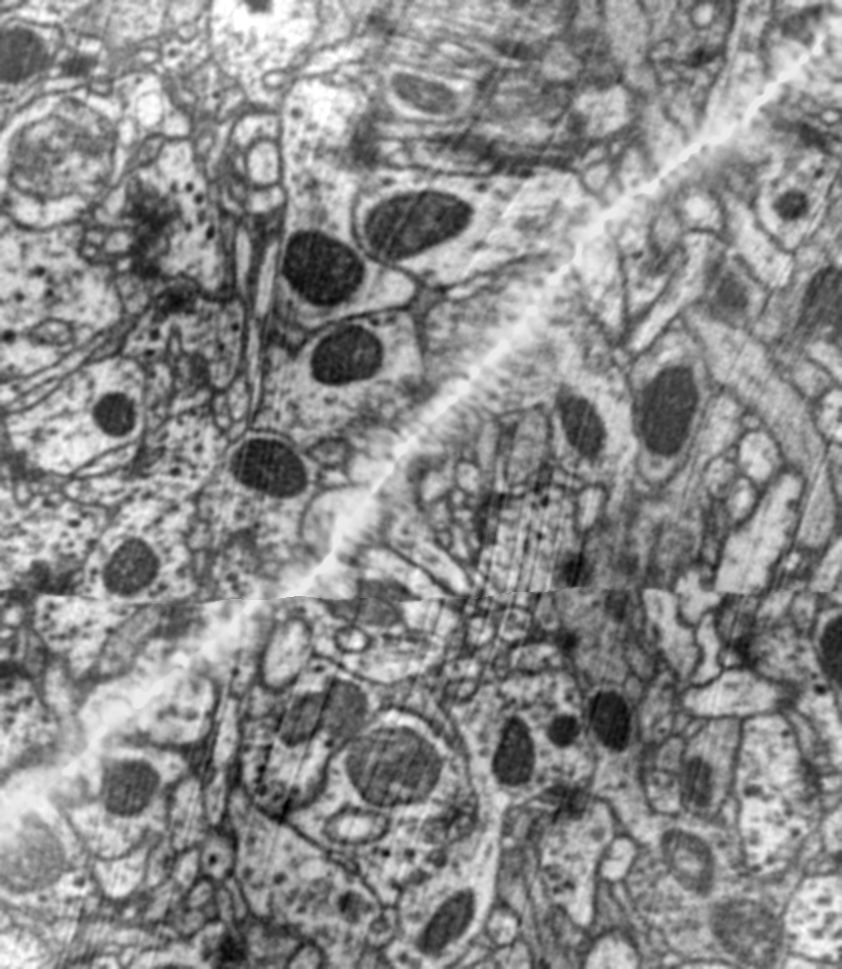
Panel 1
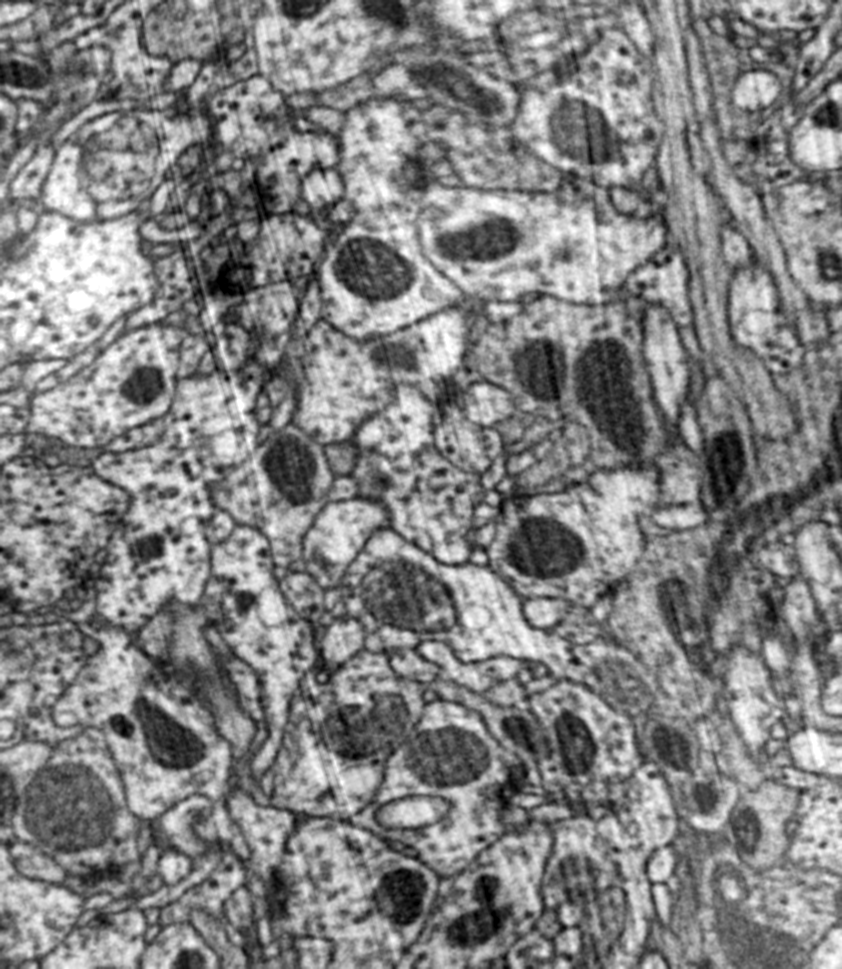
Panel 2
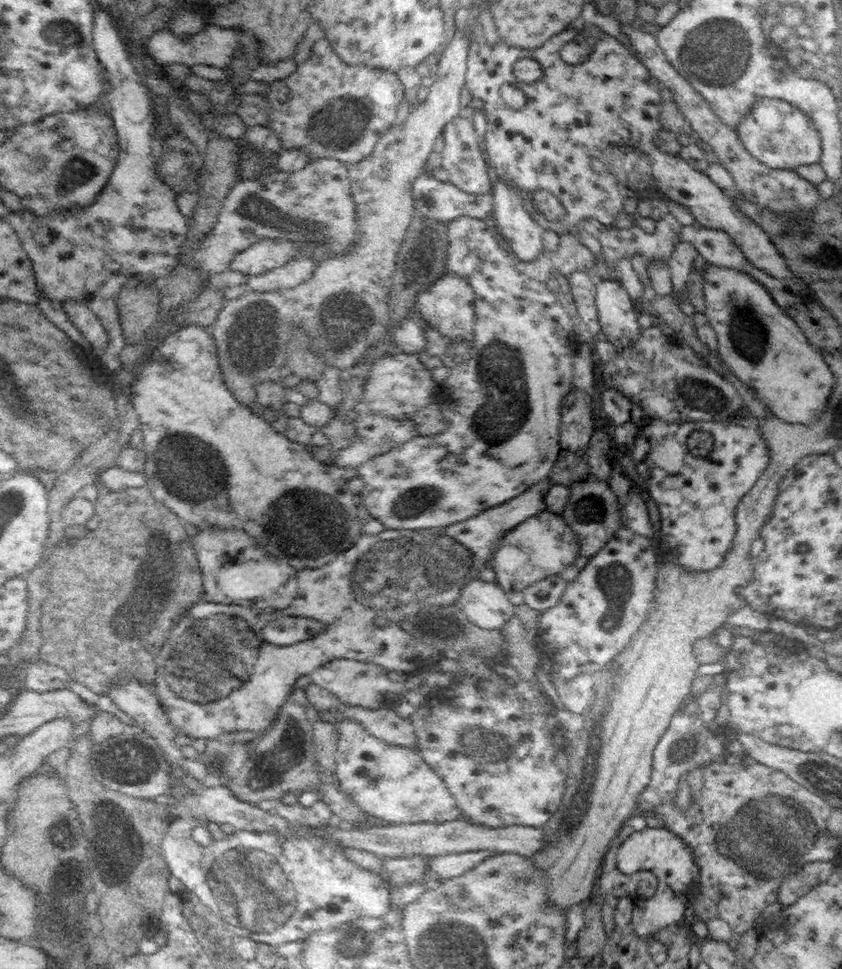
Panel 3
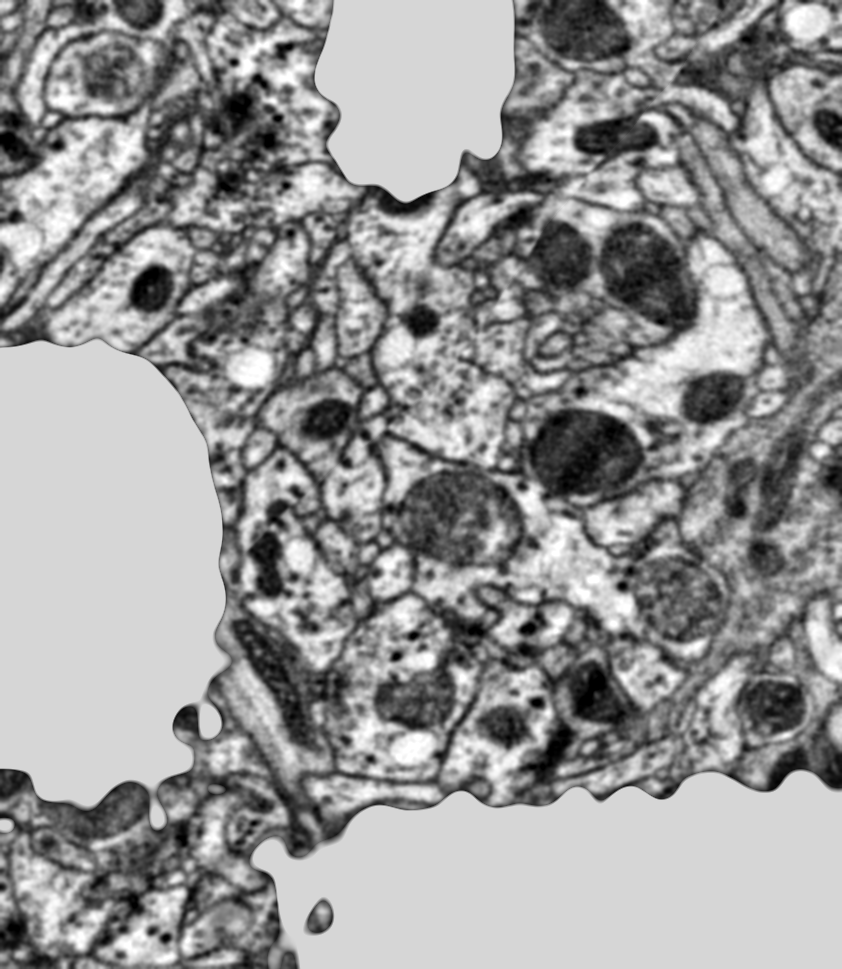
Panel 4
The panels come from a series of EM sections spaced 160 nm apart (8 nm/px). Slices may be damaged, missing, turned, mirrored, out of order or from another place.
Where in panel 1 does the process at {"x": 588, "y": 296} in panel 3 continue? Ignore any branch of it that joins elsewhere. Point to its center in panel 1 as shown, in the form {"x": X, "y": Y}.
{"x": 219, "y": 334}

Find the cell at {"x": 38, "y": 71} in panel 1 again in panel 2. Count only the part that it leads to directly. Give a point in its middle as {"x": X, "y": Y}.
{"x": 16, "y": 75}

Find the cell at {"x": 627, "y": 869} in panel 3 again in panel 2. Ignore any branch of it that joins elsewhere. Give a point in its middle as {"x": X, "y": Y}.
{"x": 172, "y": 866}

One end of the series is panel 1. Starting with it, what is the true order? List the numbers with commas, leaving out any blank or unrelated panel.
1, 2, 4, 3

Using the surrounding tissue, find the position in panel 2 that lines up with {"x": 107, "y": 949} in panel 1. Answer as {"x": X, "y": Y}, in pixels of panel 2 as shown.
{"x": 139, "y": 904}

